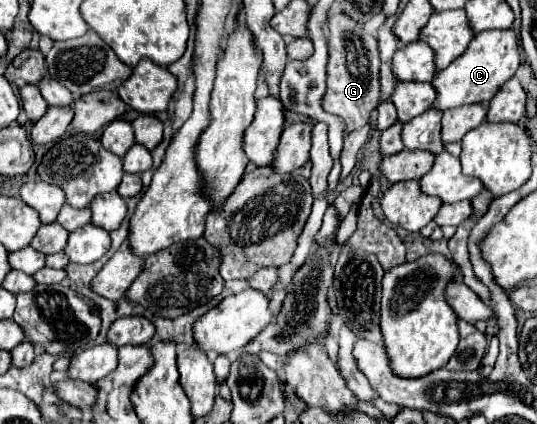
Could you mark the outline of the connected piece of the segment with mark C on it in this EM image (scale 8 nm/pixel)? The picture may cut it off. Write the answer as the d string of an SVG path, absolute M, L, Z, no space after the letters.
M493 29L485 33L477 33L469 43L467 51L453 61L453 65L439 71L433 79L433 87L437 89L435 109L451 109L469 103L487 103L501 89L505 81L509 81L519 67L519 37L513 29Z

